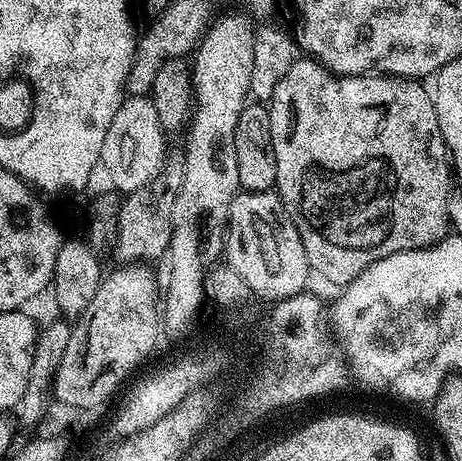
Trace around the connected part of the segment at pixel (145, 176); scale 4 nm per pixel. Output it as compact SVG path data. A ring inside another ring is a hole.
M142 95L125 98L118 113L114 113L114 121L110 121L110 129L106 129L106 141L100 154L100 163L108 170L108 179L112 182L109 184L116 191L127 193L138 191L155 179L166 154L164 138L166 132L158 121L151 98Z

